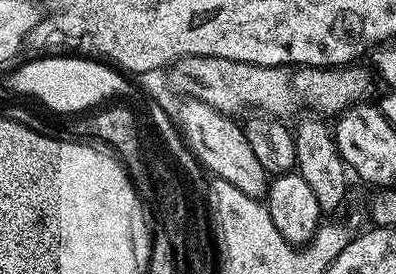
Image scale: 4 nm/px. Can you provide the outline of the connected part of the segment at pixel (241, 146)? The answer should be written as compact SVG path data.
M189 96L183 97L178 106L176 125L180 138L186 141L185 149L196 159L197 165L207 170L214 178L223 178L228 184L240 188L249 198L265 199L268 189L268 175L265 168L256 160L248 136L241 125L234 123L229 114L221 114L206 102Z

